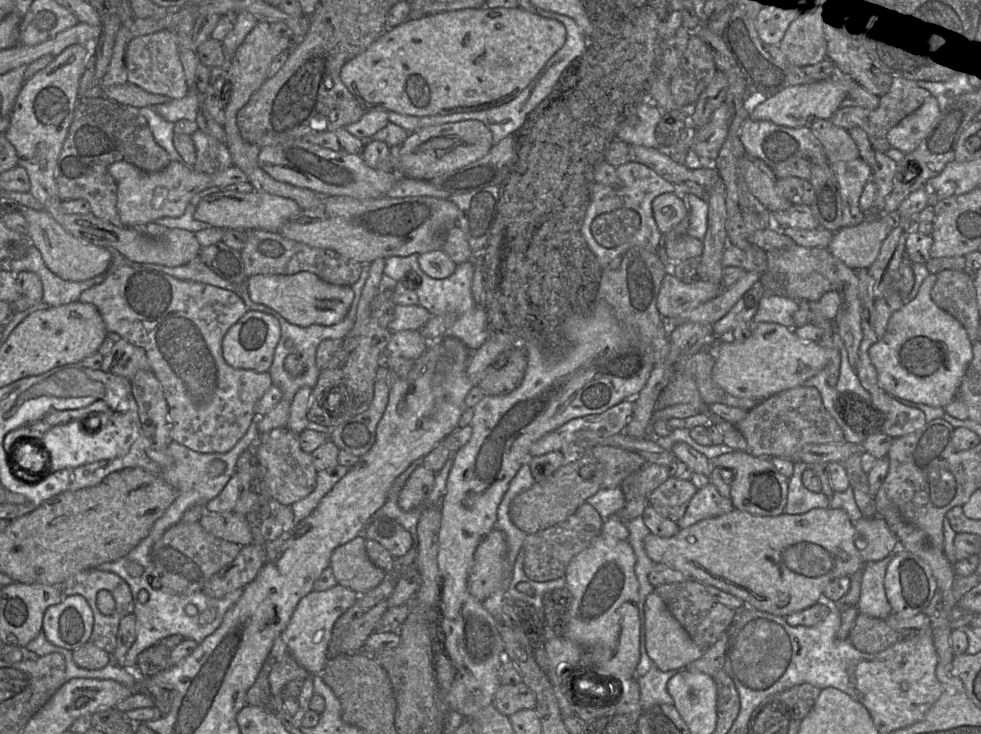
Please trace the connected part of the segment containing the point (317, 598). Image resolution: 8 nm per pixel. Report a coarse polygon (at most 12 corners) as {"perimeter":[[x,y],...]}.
{"perimeter":[[337,584],[298,603],[282,637],[310,675],[322,674],[334,625],[356,603]]}

